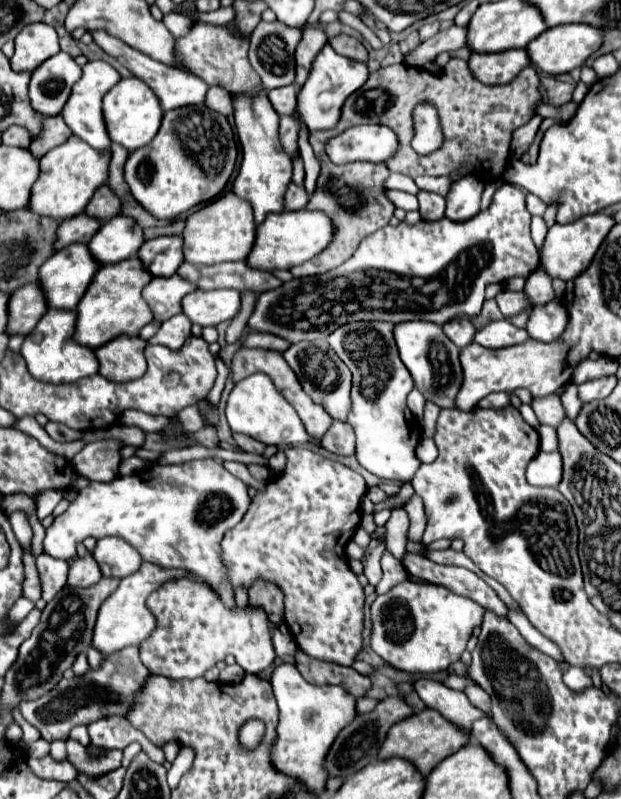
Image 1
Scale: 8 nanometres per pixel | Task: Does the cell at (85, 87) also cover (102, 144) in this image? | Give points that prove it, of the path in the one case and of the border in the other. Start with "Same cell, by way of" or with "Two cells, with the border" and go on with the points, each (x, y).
Same cell, by way of (94, 116)

